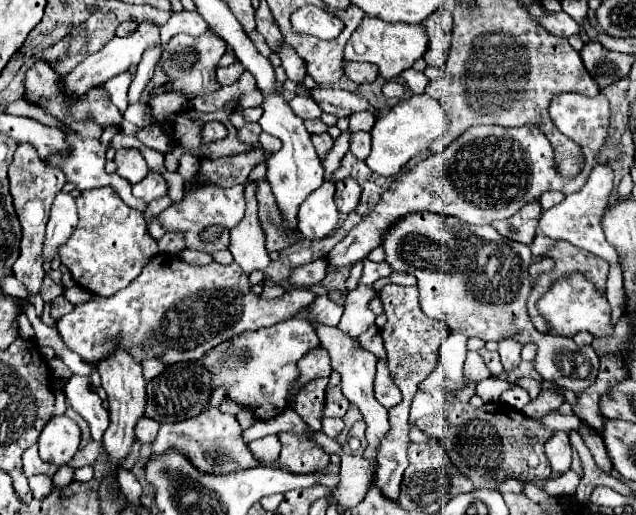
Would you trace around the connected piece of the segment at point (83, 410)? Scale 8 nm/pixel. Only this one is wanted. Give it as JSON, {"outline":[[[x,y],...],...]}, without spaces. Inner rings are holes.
{"outline":[[[72,375],[64,393],[66,393],[72,409],[76,413],[80,413],[86,419],[86,423],[90,425],[92,439],[100,441],[104,431],[110,425],[110,417],[108,417],[108,409],[104,409],[104,405],[102,405],[102,399],[94,391],[90,379],[84,375]]]}

